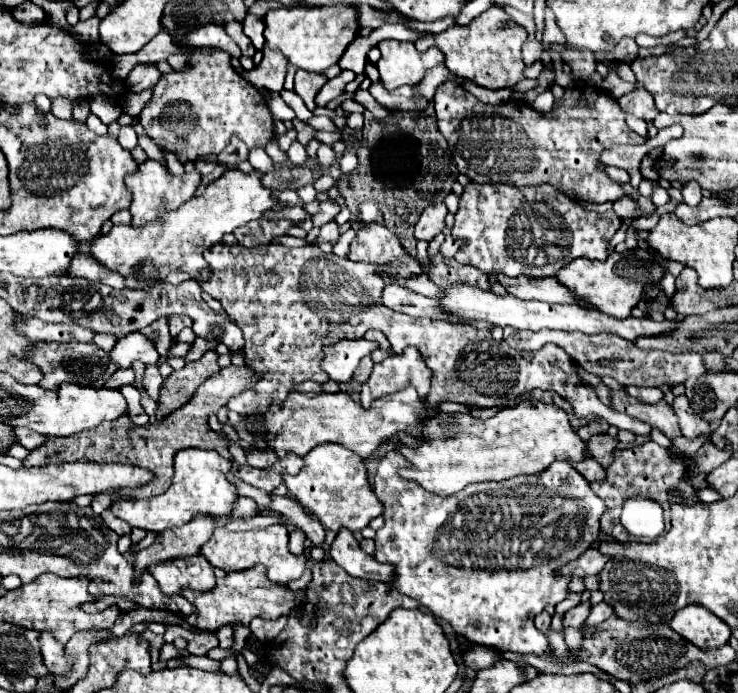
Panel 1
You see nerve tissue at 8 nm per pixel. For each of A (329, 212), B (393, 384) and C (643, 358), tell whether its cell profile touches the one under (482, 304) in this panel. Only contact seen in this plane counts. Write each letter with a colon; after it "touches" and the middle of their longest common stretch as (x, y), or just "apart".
A: apart
B: apart
C: touches (600, 333)

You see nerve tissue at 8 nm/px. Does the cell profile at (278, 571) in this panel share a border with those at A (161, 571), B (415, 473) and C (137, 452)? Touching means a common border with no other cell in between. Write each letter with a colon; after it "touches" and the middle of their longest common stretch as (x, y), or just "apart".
A: touches (206, 559)
B: apart
C: apart

